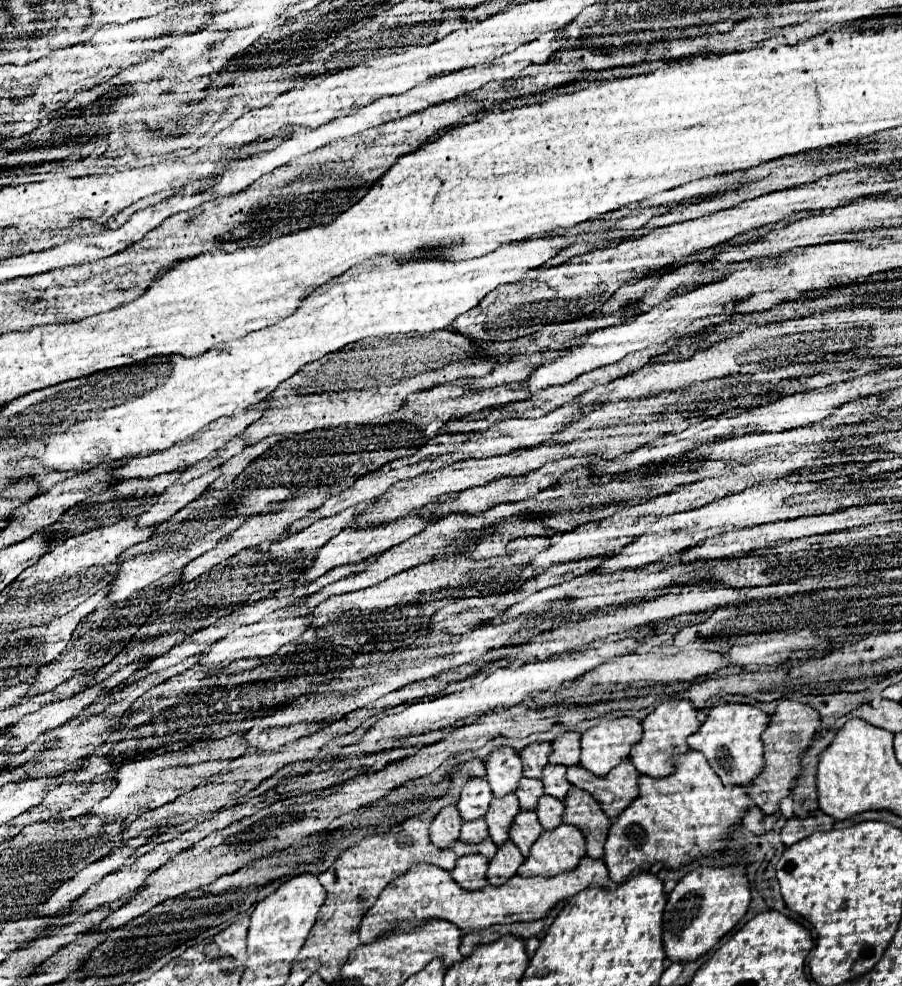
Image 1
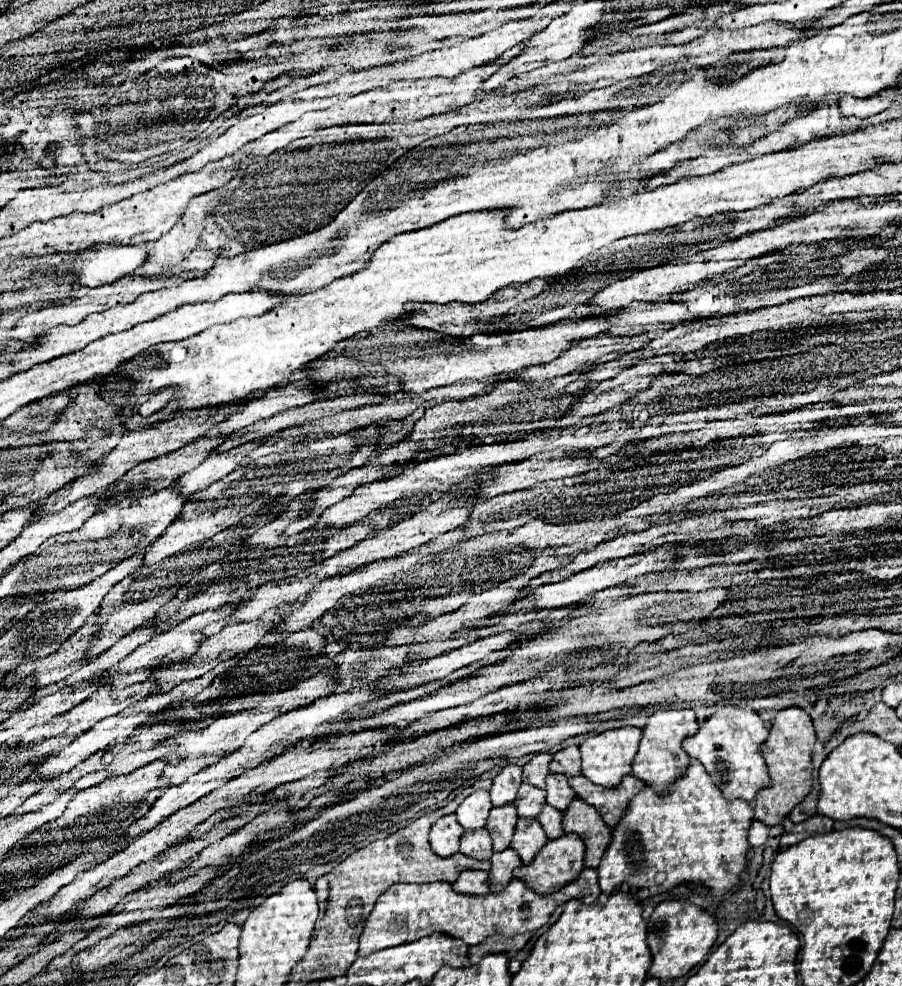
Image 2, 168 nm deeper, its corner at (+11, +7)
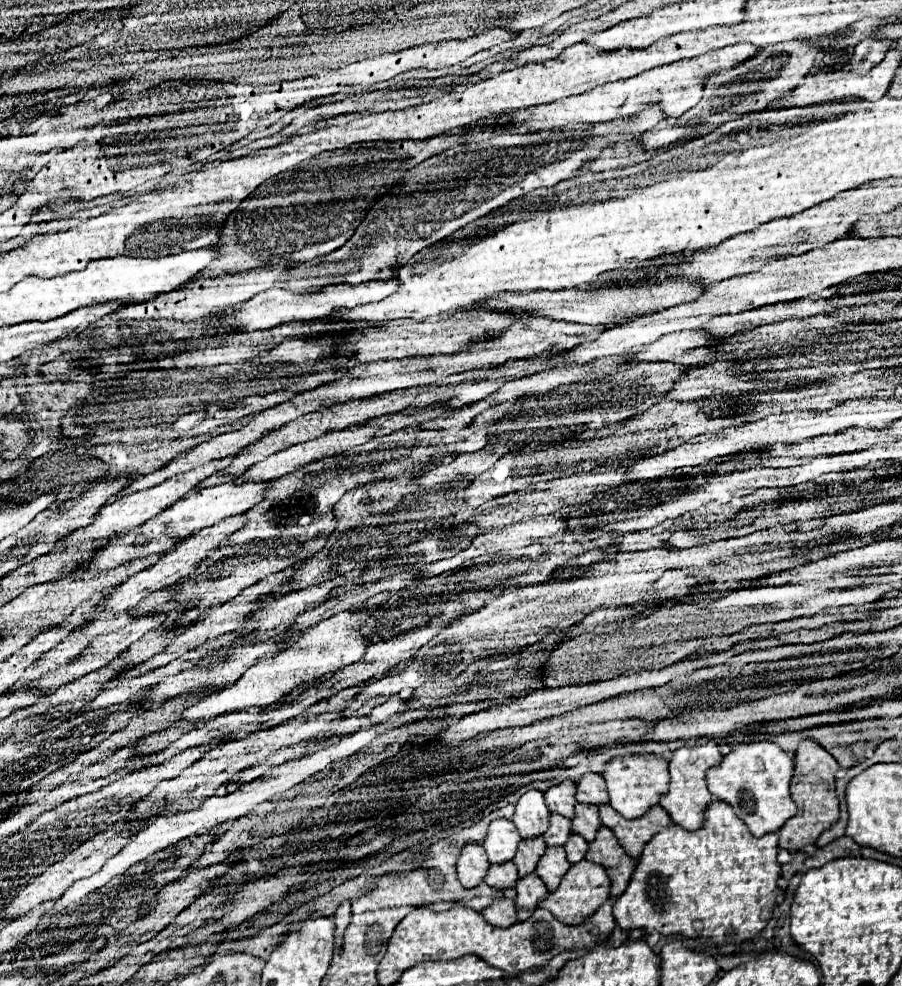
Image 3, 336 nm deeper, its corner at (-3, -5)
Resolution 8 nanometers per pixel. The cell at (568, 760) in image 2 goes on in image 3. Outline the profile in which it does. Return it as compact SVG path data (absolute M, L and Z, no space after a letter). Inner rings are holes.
M585 772L577 782L575 798L577 802L585 802L585 804L597 804L597 806L607 804L609 796L607 796L607 786L603 782L603 776L595 772Z

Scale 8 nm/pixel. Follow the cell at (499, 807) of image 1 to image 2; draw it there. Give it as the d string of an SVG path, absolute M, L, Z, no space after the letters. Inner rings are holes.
M501 806L501 808L491 810L487 830L493 838L493 850L495 852L503 852L509 848L511 838L515 834L515 824L517 824L515 806Z

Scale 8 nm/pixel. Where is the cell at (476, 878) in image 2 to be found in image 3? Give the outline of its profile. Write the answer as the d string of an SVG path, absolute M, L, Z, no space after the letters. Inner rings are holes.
M495 898L495 902L491 906L487 906L481 916L493 924L493 926L511 926L517 922L517 914L515 914L515 904L509 898Z

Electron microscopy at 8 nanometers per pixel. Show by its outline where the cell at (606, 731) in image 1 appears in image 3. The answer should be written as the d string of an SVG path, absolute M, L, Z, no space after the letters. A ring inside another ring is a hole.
M659 754L615 756L605 764L603 778L607 782L609 804L625 818L639 818L651 806L659 804L659 796L667 792L667 784L669 784L667 762Z

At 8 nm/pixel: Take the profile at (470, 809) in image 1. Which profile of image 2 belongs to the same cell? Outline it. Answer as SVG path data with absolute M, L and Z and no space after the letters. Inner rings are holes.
M477 790L471 796L463 800L463 804L457 810L457 820L465 830L479 830L487 826L489 810L493 808L489 792Z

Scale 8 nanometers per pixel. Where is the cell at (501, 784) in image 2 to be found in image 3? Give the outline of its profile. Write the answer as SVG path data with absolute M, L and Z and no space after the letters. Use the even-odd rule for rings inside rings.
M527 790L515 804L513 824L521 838L533 838L547 830L549 810L545 806L543 794L539 790Z

